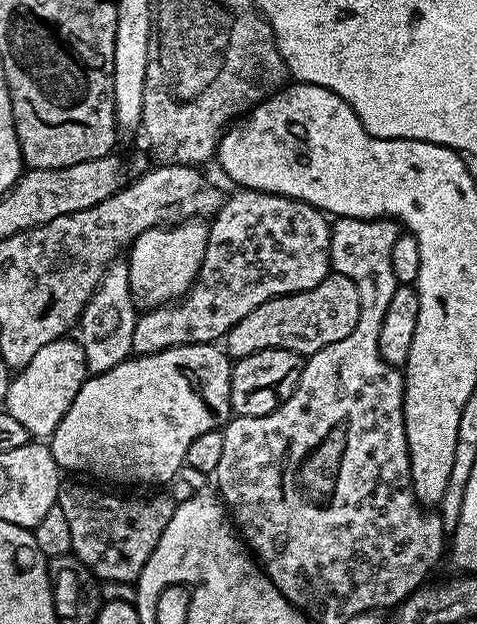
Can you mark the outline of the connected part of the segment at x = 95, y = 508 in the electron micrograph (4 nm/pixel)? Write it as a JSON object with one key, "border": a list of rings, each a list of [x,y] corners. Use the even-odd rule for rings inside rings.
{"border":[[[73,482],[62,485],[57,494],[57,504],[67,516],[71,528],[72,553],[102,583],[136,583],[143,572],[163,528],[171,521],[175,507],[174,500],[161,492],[141,492],[138,498],[124,498],[121,494],[108,494],[105,490],[92,490],[89,486],[80,486]]]}

